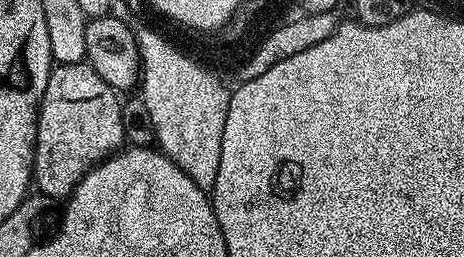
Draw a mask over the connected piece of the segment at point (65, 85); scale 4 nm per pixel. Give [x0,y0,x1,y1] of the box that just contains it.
[33,61,124,201]

